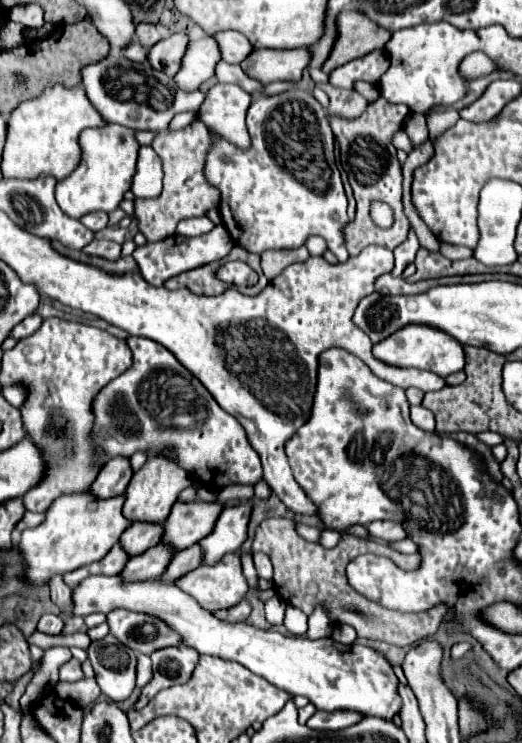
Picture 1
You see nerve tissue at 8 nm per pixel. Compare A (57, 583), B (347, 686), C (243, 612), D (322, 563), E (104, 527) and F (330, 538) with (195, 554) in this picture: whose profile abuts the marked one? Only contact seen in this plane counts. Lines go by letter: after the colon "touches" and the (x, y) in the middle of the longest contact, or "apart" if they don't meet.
A: apart
B: touches (165, 582)
C: apart
D: apart
E: apart
F: apart

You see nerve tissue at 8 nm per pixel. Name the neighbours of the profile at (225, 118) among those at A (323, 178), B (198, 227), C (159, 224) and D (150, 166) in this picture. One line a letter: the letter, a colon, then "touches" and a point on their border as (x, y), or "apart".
A: touches (245, 127)
B: apart
C: touches (203, 122)
D: apart

